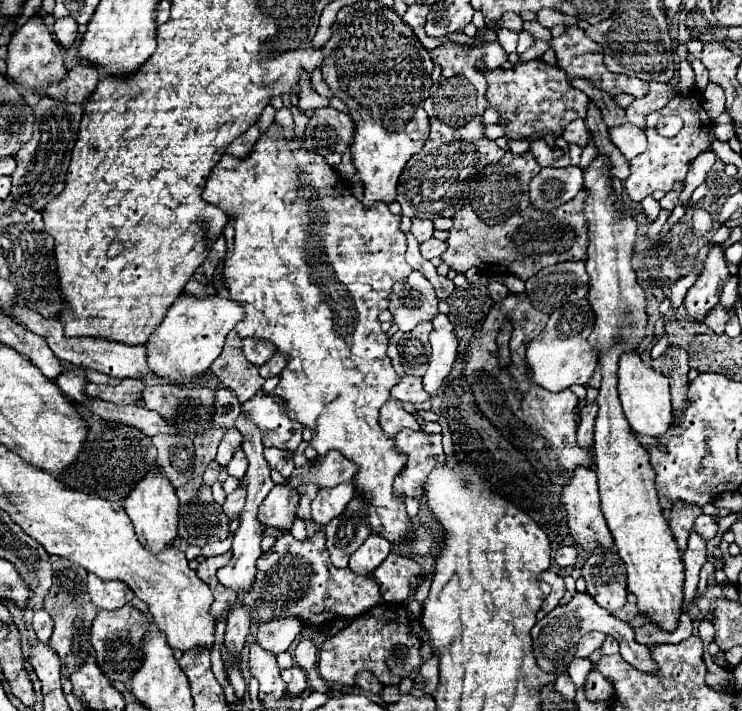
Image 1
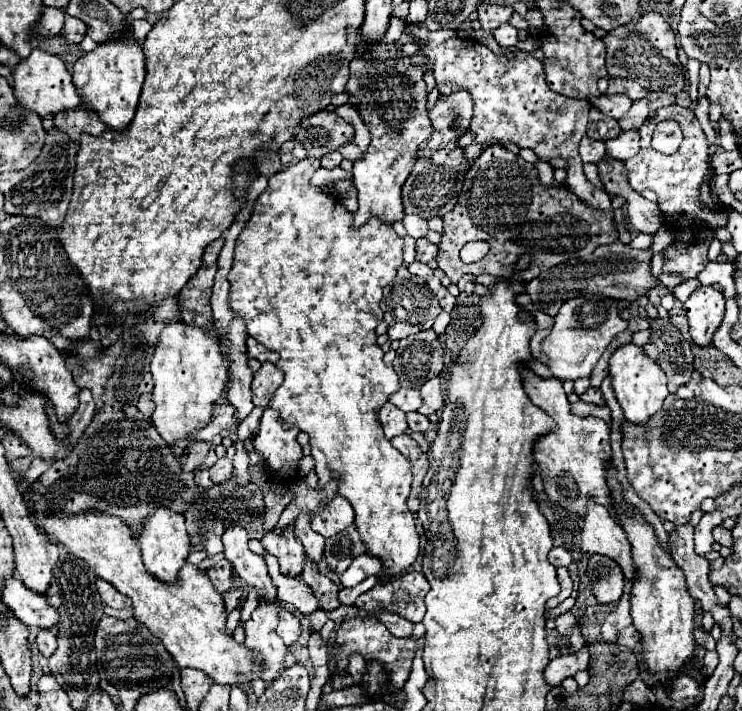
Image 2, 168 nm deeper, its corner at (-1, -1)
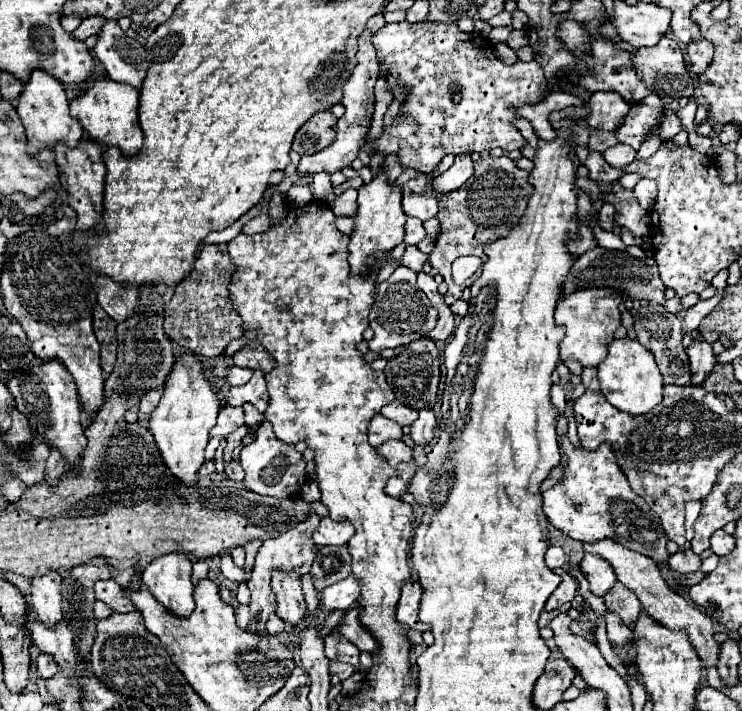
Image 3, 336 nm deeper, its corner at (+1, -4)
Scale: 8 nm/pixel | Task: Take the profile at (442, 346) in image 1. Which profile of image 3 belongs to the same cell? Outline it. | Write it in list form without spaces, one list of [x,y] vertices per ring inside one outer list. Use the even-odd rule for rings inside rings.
[[[425,408],[425,410],[419,412],[419,418],[417,418],[417,422],[411,426],[409,436],[411,436],[411,440],[413,440],[415,444],[427,446],[427,444],[431,442],[431,438],[433,438],[433,428],[435,428],[435,414],[433,414],[433,410]]]

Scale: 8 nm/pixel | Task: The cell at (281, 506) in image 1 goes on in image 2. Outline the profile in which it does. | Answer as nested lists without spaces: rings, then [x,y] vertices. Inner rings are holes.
[[[295,525],[285,527],[281,533],[275,533],[275,529],[267,531],[265,537],[261,539],[261,543],[267,553],[277,557],[277,561],[281,565],[281,573],[285,573],[289,577],[301,575],[305,551],[303,551],[301,543],[297,543]]]

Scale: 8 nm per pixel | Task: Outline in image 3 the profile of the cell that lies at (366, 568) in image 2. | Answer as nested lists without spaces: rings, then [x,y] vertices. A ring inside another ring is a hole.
[[[349,576],[329,588],[325,588],[319,596],[319,606],[327,612],[335,610],[335,608],[341,608],[341,610],[347,610],[355,604],[355,598],[359,596],[359,590],[361,590],[361,584]]]

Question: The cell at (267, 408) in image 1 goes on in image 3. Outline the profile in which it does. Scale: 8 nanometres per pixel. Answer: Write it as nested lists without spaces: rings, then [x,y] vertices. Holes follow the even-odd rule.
[[[263,422],[255,432],[255,440],[251,444],[243,446],[243,450],[239,454],[239,464],[245,470],[243,488],[249,492],[255,492],[255,494],[261,494],[261,496],[291,498],[291,496],[299,494],[303,484],[307,482],[303,456],[295,450],[295,446],[279,442],[279,438],[275,438],[269,422]]]

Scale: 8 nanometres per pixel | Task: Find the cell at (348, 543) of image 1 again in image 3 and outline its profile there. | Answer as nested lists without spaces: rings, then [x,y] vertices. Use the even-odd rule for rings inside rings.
[[[323,546],[313,562],[311,576],[315,590],[323,590],[335,582],[345,580],[351,574],[351,556],[347,546]]]

